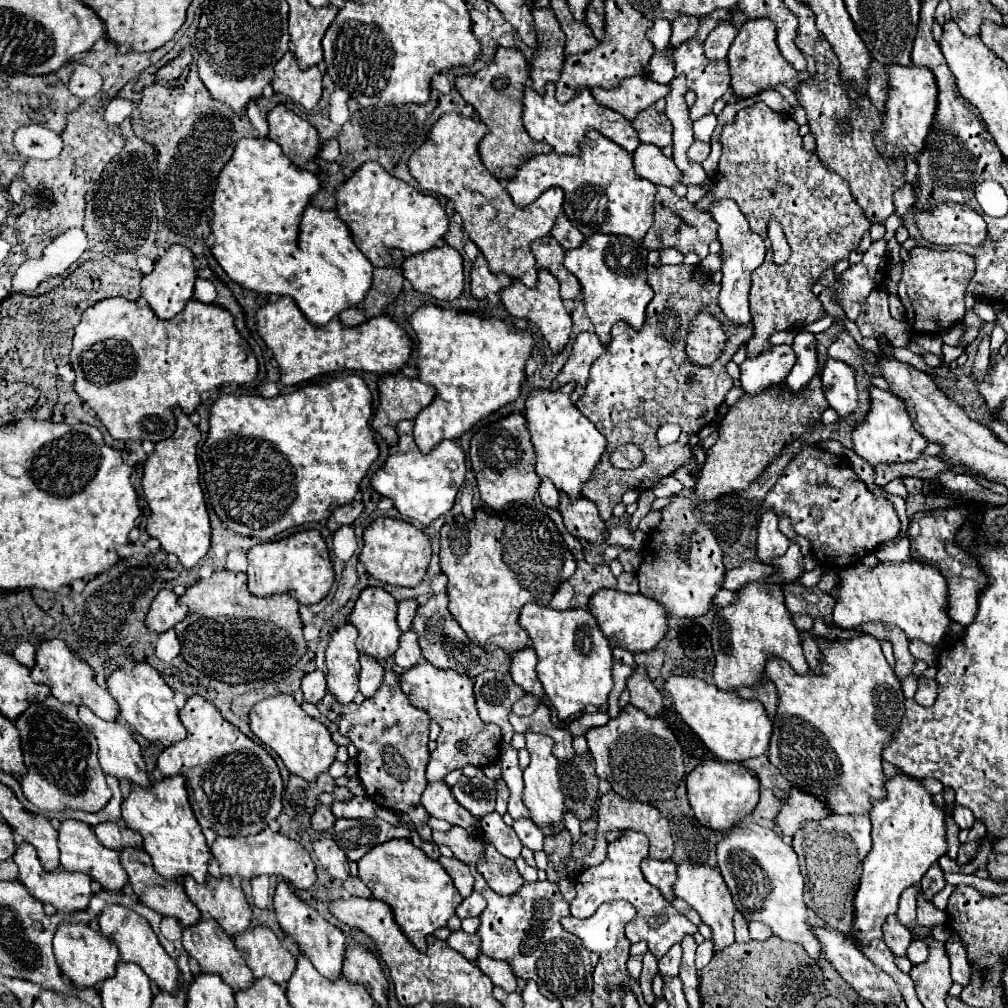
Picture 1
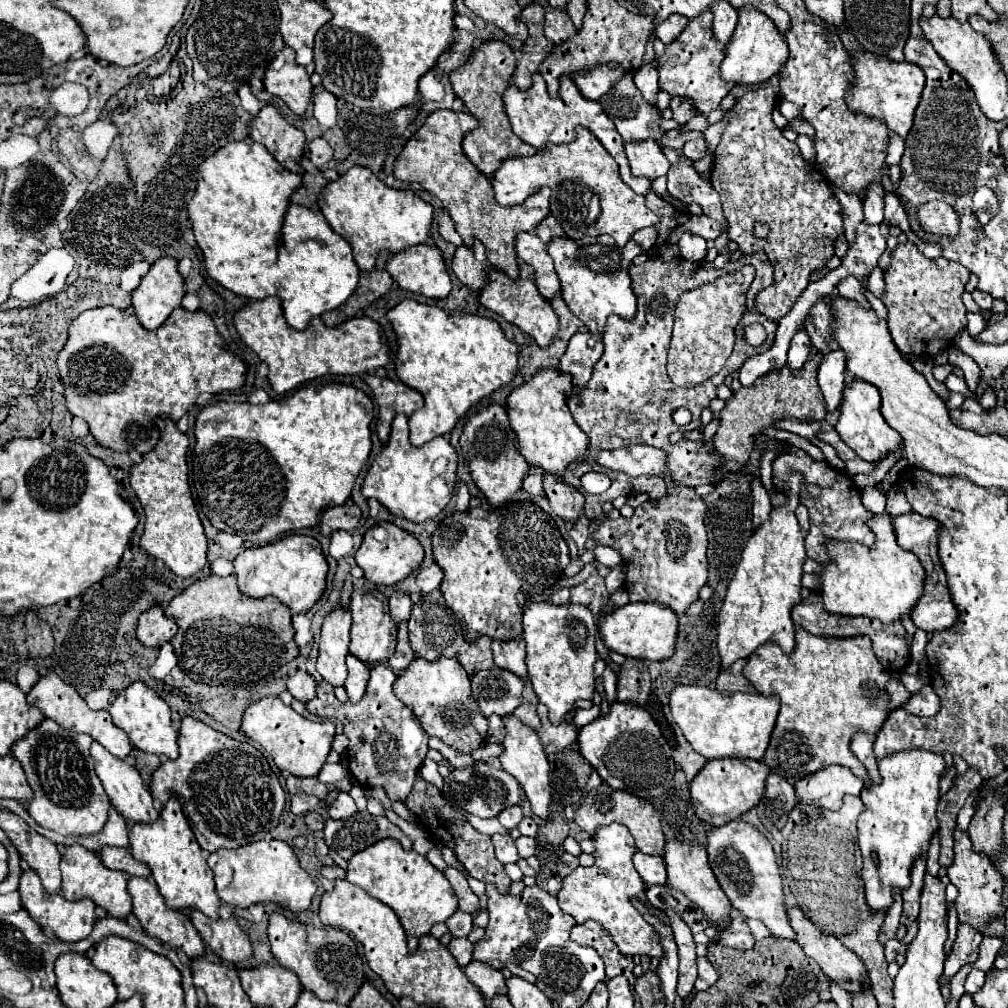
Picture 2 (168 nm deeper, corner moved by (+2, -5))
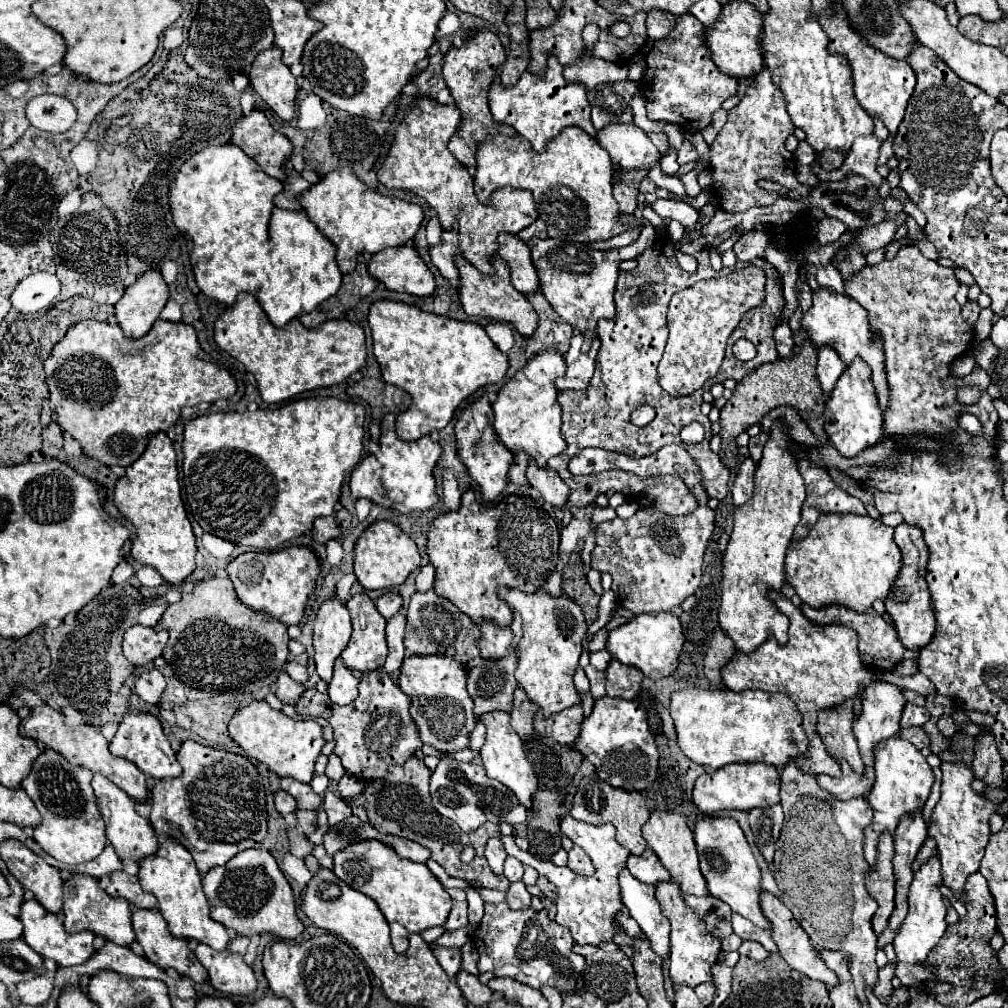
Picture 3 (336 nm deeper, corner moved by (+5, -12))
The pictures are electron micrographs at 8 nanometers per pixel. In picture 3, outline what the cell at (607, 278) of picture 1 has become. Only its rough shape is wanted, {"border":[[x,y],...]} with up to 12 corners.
{"border":[[649,222],[625,248],[531,240],[553,310],[591,348],[597,320],[617,312],[623,260],[655,244]]}

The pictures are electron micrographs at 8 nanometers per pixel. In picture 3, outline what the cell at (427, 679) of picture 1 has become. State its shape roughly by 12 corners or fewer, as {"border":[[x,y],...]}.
{"border":[[405,656],[401,690],[421,742],[469,748],[477,724],[453,658]]}

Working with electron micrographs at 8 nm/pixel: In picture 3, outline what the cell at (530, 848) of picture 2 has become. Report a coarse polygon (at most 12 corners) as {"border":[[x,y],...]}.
{"border":[[507,856],[505,872],[511,882],[523,878],[523,864]]}

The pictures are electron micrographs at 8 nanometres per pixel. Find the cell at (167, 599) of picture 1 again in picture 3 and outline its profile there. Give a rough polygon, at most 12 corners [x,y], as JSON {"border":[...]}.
{"border":[[131,626],[123,654],[145,666],[163,654],[167,630]]}

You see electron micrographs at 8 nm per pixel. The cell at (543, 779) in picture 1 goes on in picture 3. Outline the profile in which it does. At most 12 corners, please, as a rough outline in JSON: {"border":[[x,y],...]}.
{"border":[[507,712],[481,718],[481,758],[493,780],[533,808],[537,774]]}

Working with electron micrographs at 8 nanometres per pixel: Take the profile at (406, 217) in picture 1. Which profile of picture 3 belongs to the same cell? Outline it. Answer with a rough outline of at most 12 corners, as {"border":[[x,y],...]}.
{"border":[[351,168],[329,172],[299,202],[337,246],[357,254],[411,244],[421,206],[379,194]]}

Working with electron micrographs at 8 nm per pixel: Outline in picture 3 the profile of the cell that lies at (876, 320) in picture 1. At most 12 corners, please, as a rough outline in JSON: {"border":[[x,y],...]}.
{"border":[[833,264],[817,268],[823,288],[845,294],[845,280]]}

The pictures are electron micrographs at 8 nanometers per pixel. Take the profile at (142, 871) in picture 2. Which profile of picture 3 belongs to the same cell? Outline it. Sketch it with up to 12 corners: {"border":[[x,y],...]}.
{"border":[[115,870],[107,894],[121,896],[137,908],[155,908],[135,876]]}

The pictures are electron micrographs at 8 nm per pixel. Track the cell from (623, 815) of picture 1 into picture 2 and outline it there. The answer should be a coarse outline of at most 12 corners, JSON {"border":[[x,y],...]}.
{"border":[[602,783],[574,821],[590,835],[622,823],[638,851],[664,855],[654,805]]}

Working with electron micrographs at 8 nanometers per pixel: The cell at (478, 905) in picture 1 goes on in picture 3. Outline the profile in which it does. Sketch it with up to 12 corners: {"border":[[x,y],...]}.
{"border":[[445,930],[437,944],[461,948],[469,942],[469,930]]}

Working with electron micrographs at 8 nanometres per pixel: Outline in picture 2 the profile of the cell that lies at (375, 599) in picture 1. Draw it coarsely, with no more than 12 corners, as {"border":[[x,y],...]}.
{"border":[[380,591],[352,593],[350,653],[380,663],[394,653],[396,623]]}

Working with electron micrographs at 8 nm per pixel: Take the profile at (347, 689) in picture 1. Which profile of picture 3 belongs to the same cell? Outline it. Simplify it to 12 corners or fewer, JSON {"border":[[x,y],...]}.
{"border":[[335,596],[313,624],[315,668],[331,682],[351,636],[351,618]]}

